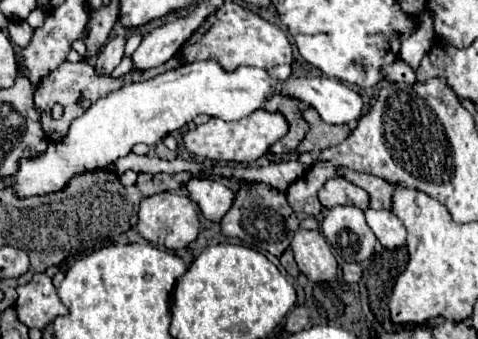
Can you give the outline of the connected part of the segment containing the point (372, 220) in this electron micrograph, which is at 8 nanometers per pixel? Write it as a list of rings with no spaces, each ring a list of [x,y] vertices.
[[[366,210],[366,222],[384,248],[400,248],[406,244],[406,228],[388,210]]]

